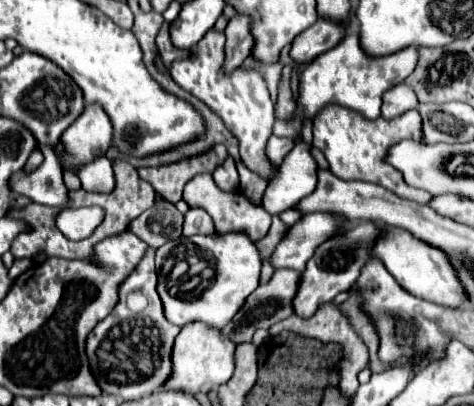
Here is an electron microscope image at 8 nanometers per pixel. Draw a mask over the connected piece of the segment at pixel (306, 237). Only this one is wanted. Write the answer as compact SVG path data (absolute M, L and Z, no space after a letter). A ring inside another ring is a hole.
M305 214L303 220L289 230L289 234L277 244L277 248L269 256L273 268L291 268L299 272L305 270L305 262L313 256L313 250L321 242L331 238L341 222L343 218L337 214Z

